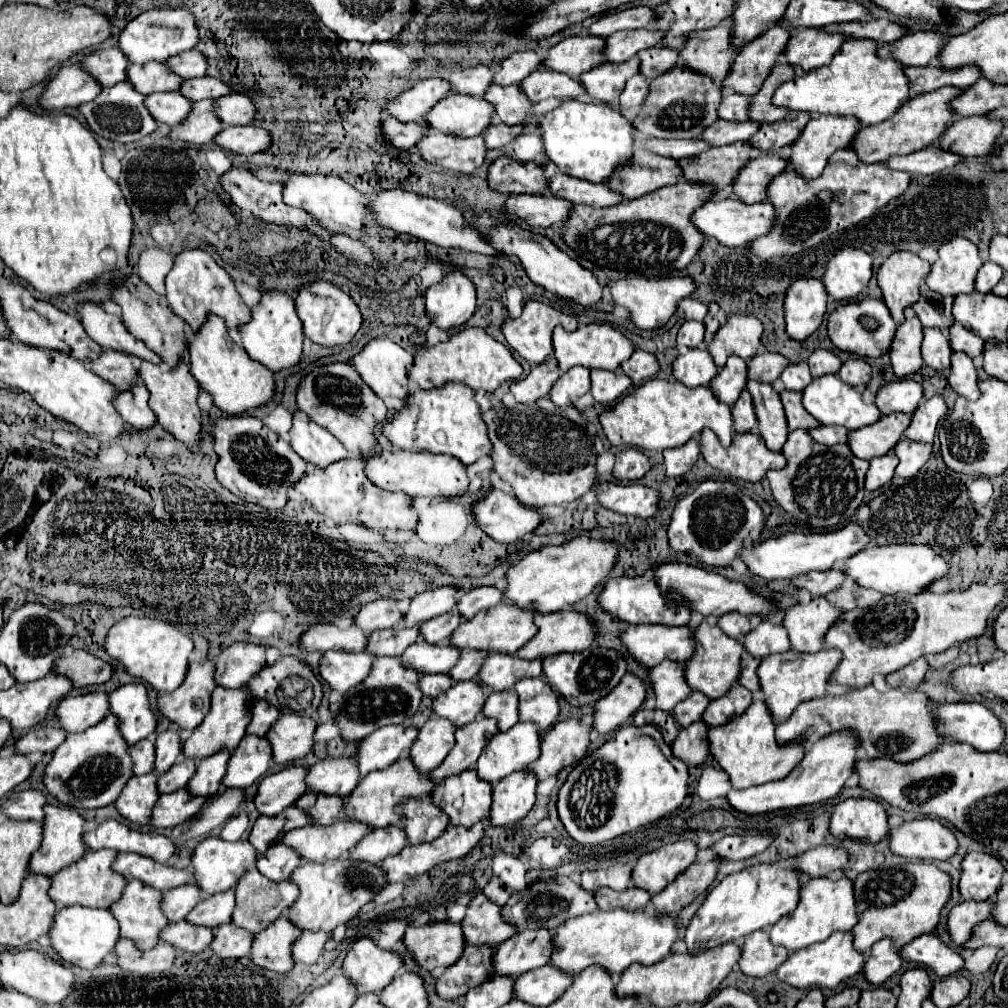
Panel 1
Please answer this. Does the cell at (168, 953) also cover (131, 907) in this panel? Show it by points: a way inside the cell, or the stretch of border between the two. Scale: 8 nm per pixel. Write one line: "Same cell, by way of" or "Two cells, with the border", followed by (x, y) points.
Two cells, with the border (121, 938), (131, 939), (136, 944), (137, 950), (140, 951), (149, 951), (150, 949), (152, 949), (152, 947), (155, 947), (161, 940)

